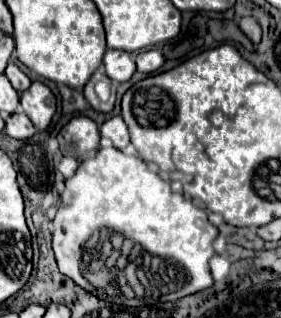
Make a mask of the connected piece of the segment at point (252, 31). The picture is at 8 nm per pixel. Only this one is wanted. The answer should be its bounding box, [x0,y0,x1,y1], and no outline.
[238,16,260,44]

